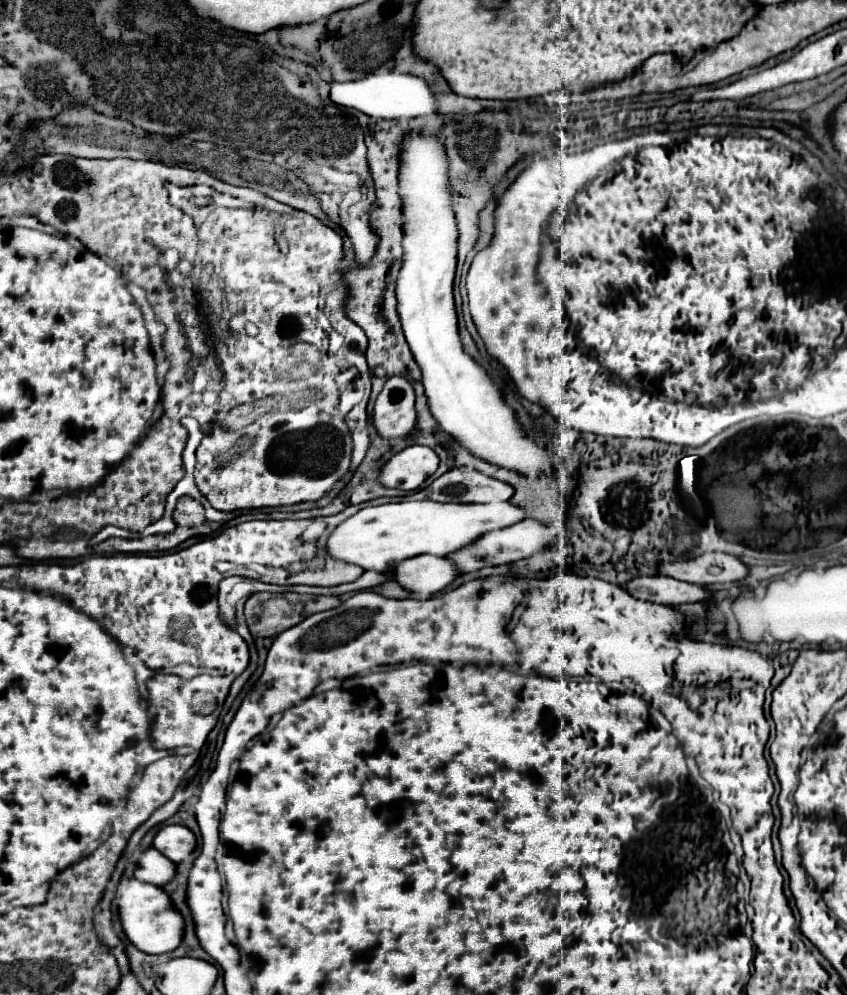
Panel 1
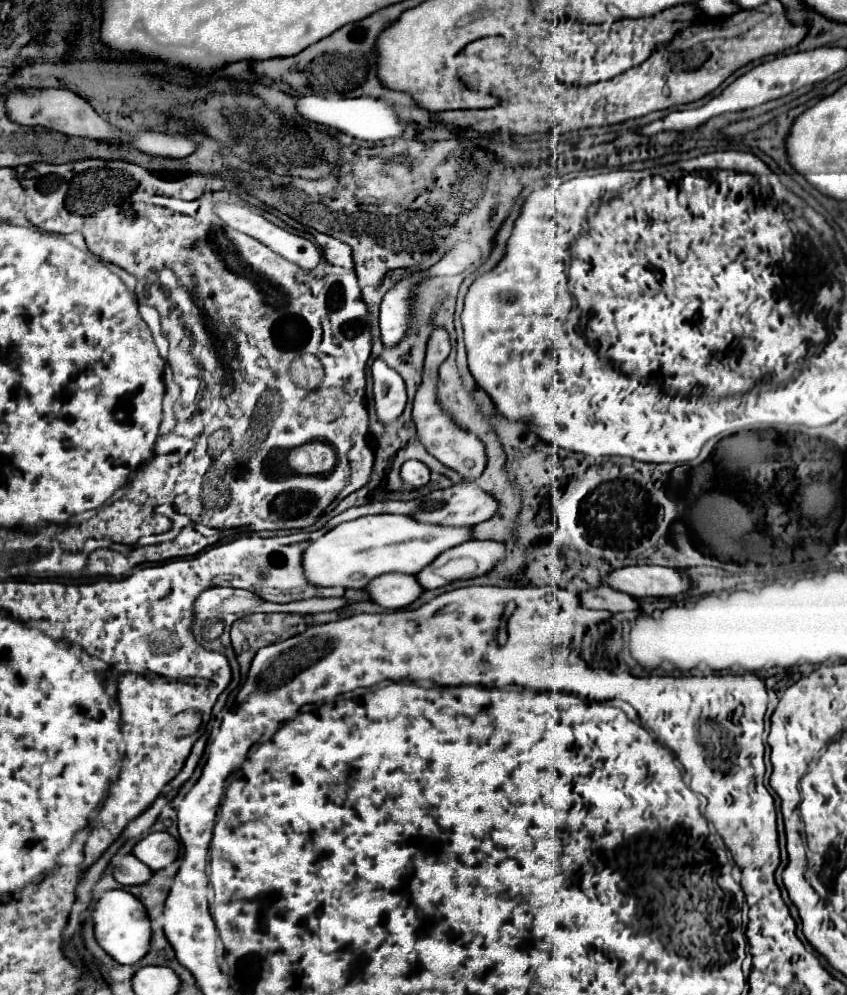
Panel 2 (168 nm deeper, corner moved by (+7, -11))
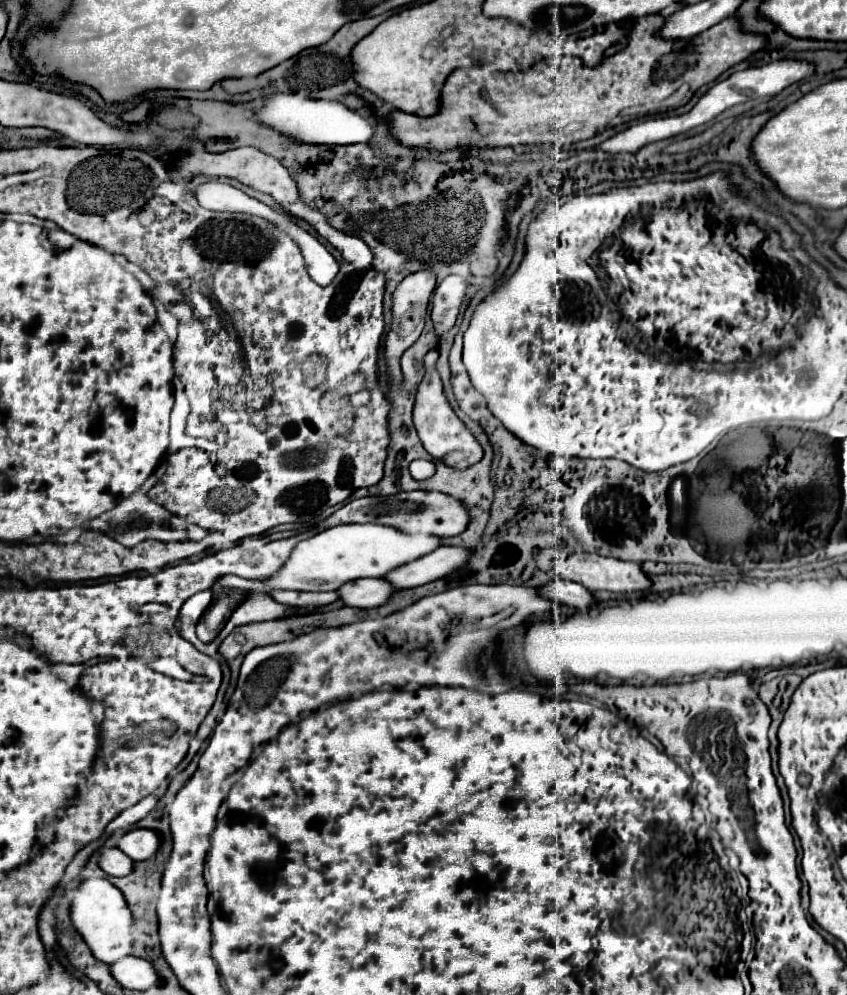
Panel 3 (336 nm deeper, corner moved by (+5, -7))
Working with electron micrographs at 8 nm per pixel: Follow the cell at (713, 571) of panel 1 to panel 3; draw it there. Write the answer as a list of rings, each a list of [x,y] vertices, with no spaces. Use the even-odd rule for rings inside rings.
[[[574,553],[566,557],[564,561],[556,563],[556,575],[562,581],[574,581],[584,585],[588,591],[616,591],[616,593],[632,593],[632,591],[642,591],[648,589],[652,583],[650,579],[642,573],[638,563],[630,561],[620,561],[620,559],[610,559],[602,557],[596,553]]]

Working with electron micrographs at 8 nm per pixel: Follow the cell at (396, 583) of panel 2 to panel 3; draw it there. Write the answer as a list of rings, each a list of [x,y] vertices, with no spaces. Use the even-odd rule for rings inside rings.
[[[356,579],[342,585],[336,593],[346,607],[372,609],[386,603],[394,589],[390,583],[386,583],[386,579]]]

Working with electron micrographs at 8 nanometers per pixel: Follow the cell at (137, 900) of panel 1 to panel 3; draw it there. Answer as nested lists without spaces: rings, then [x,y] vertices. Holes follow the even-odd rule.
[[[92,877],[76,887],[70,903],[70,921],[98,961],[114,963],[114,959],[120,959],[122,955],[130,955],[132,939],[134,939],[132,915],[130,909],[126,907],[124,895],[108,879]]]

